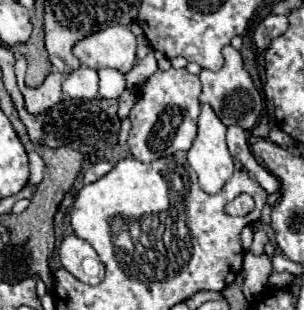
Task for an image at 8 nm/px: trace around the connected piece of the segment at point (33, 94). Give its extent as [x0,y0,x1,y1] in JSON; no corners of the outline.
[19,72,65,114]

